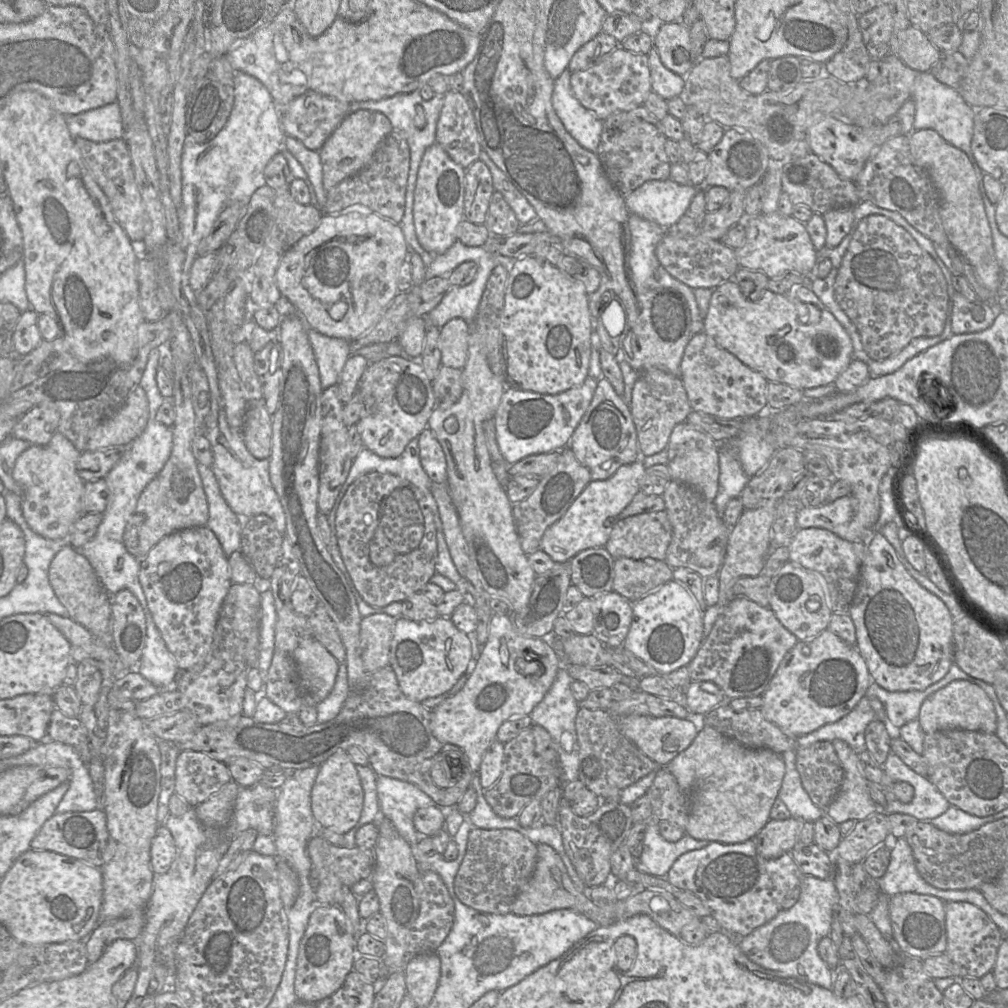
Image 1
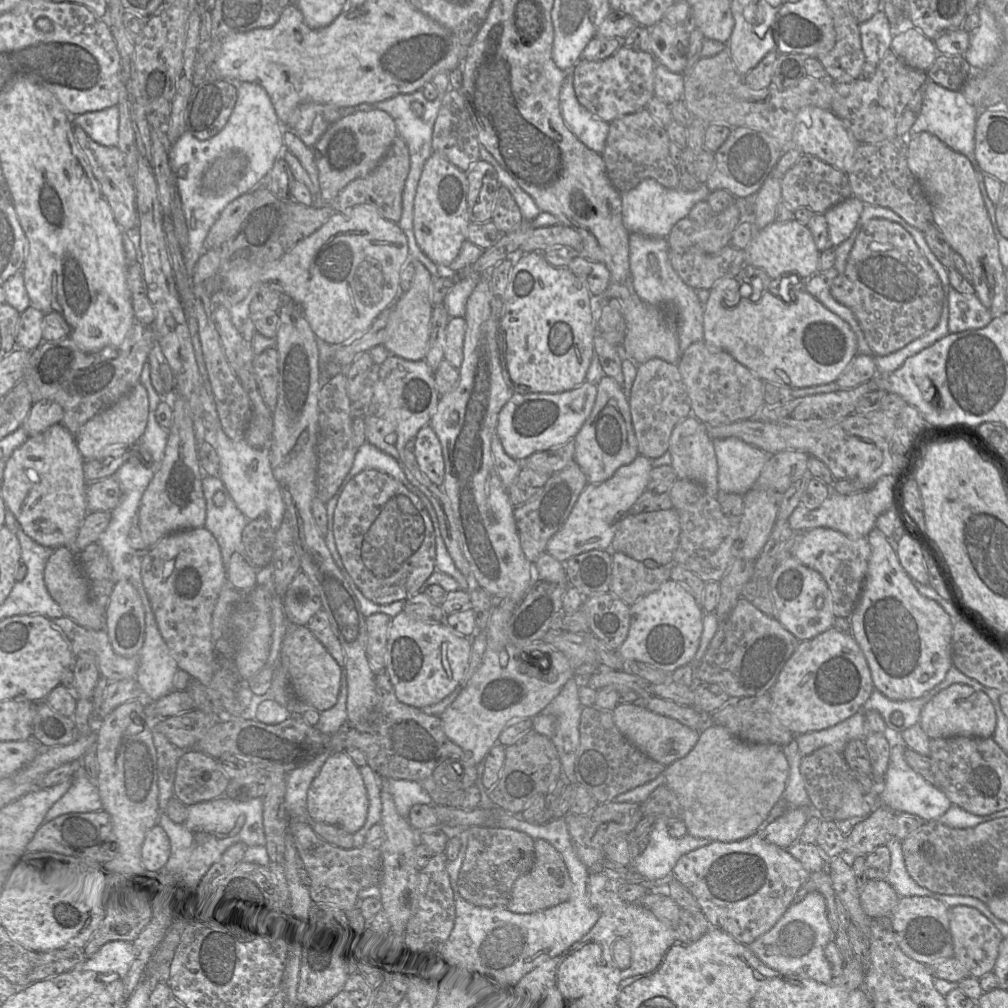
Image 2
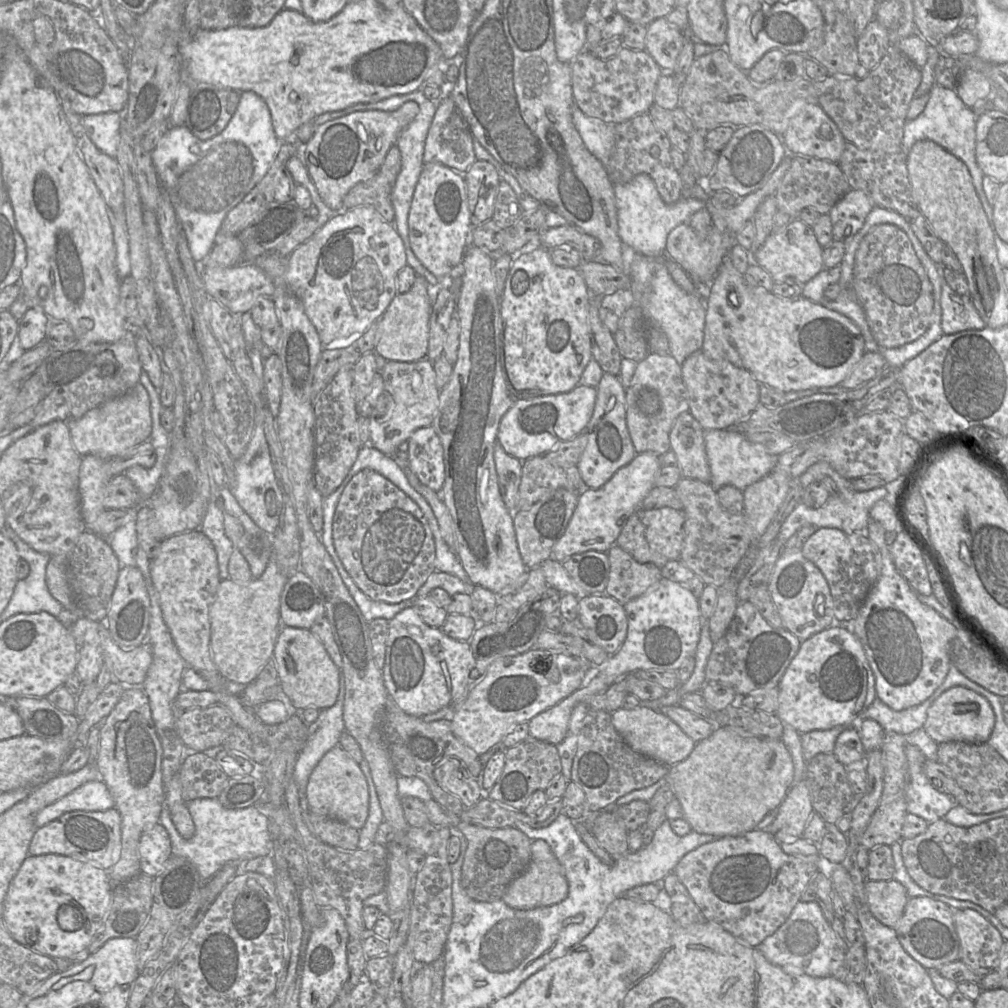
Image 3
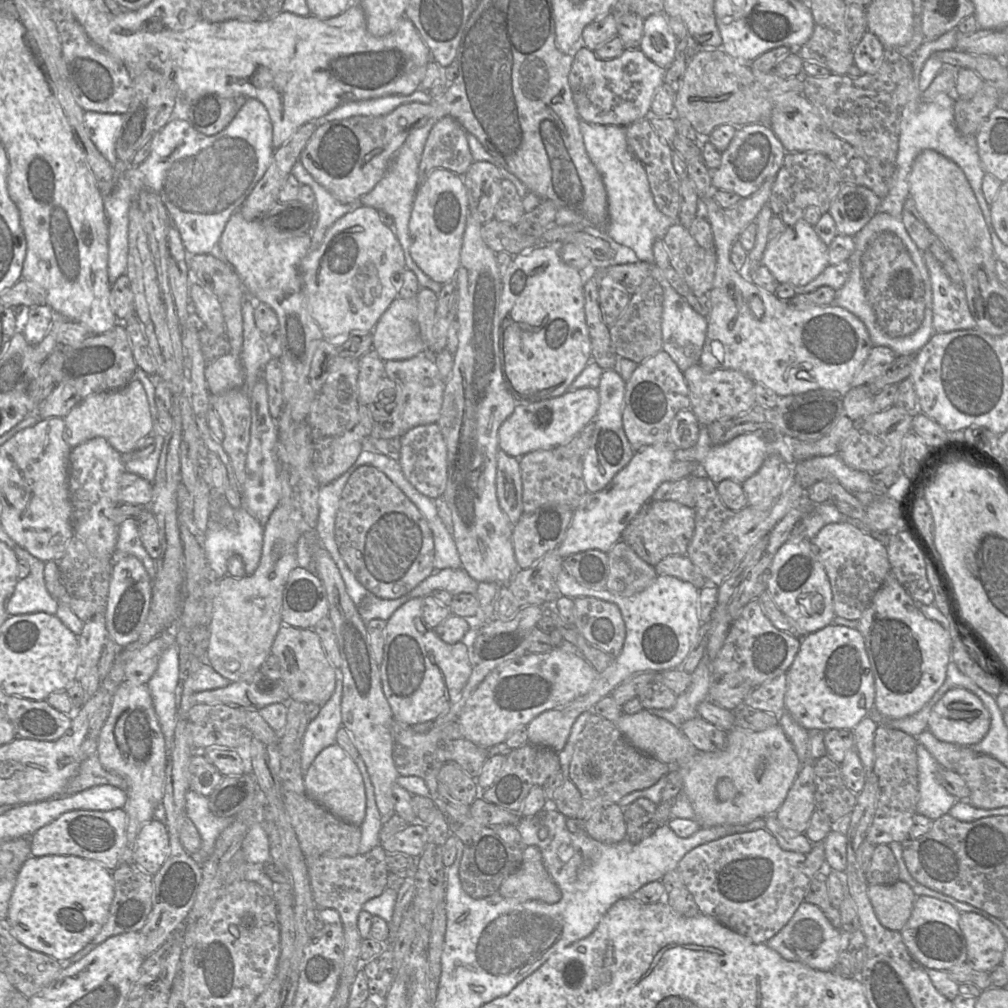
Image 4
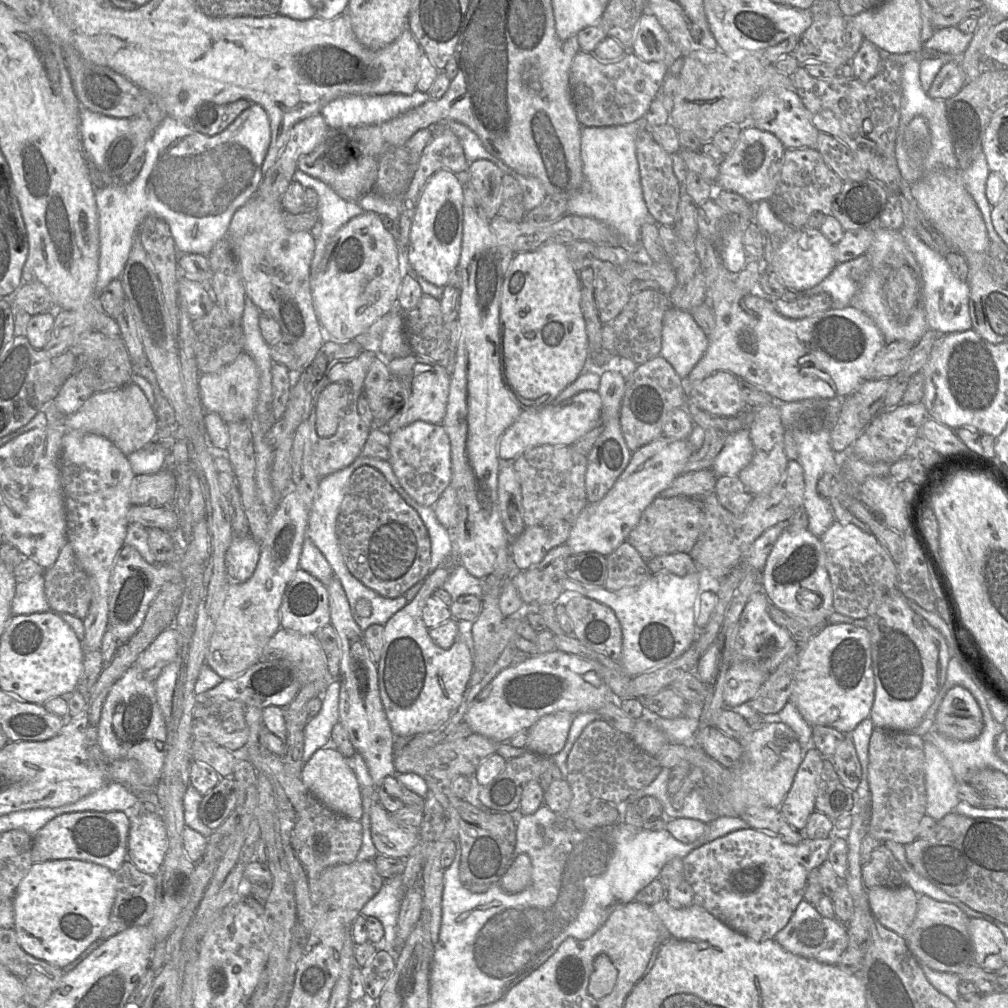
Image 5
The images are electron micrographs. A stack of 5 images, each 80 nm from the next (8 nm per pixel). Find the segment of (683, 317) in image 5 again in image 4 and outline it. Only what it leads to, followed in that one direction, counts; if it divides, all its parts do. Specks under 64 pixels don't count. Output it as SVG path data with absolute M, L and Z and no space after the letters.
M655 264L652 266L650 276L654 277L662 287L662 350L670 355L681 372L690 366L699 363L703 345L706 338L707 318L692 309L687 300L675 291L665 279L661 269Z

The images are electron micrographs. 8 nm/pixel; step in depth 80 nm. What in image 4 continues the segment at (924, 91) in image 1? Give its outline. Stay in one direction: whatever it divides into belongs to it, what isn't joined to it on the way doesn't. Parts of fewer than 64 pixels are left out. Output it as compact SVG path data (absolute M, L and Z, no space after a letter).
M957 29L950 30L934 40L925 40L909 57L913 69L913 81L910 84L910 92L907 103L902 112L900 121L900 134L896 169L889 182L889 192L881 201L879 211L902 219L902 211L905 200L909 197L909 176L914 159L926 149L931 149L956 163L964 172L977 202L981 208L988 230L994 230L991 221L990 206L982 192L982 181L985 171L981 165L976 136L961 135L956 127L954 119L954 94L939 93L932 101L925 102L919 89L919 78L925 61L938 51L954 50L956 46Z

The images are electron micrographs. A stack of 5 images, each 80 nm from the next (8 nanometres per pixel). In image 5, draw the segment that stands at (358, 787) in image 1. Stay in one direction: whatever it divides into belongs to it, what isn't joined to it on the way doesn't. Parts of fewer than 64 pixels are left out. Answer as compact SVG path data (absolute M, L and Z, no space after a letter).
M333 745L317 750L304 763L301 780L308 791L329 809L353 820L363 816L362 790L348 759Z

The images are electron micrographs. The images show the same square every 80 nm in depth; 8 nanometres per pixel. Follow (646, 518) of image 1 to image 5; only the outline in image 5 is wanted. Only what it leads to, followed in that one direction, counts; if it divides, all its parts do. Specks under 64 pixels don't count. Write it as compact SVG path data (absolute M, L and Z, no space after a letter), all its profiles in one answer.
M657 496L642 512L627 541L646 560L677 552L690 553L702 528L703 511L686 496Z

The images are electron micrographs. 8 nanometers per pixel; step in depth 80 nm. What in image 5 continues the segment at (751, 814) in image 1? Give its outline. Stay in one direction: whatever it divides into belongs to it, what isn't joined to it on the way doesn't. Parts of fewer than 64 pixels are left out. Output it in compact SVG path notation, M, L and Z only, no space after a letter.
M783 722L753 728L739 742L743 747L743 756L736 766L729 768L734 774L730 789L721 795L713 795L711 792L712 810L716 816L738 817L745 808L751 806L779 808L792 786L805 751L796 733Z

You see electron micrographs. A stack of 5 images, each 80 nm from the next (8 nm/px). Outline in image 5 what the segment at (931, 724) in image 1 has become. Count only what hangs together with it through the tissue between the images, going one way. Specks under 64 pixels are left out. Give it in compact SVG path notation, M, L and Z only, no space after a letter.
M953 686L943 698L934 721L934 729L949 738L968 741L983 730L981 709L964 687Z

